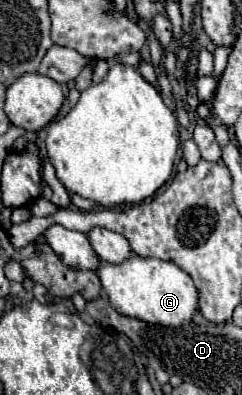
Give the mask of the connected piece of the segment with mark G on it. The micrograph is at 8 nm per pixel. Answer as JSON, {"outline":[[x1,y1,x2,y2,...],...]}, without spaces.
{"outline":[[132,255,120,265,104,261,98,267,98,277,102,281,104,291,108,293,112,307,122,315,136,317,152,325,178,327,190,323,194,313,198,311,198,289,192,277,170,261,142,259,138,255]]}

